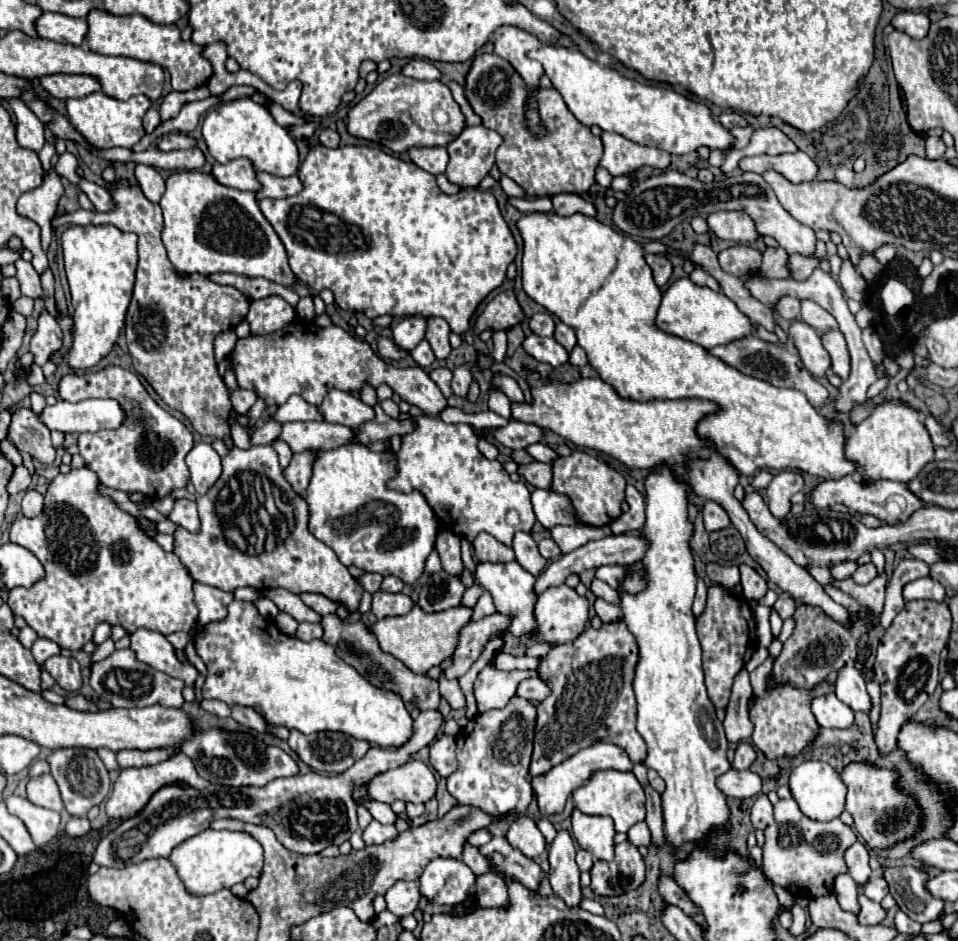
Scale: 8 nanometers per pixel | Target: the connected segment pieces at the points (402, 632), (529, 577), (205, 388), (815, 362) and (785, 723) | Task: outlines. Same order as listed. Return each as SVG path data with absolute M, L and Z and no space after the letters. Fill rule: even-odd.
M418 605L412 607L410 613L400 617L384 617L376 625L372 625L372 633L376 635L380 647L400 659L412 673L428 673L432 667L450 659L458 645L458 635L464 625L472 621L472 607L450 607L446 611L426 613Z
M516 561L510 563L478 563L476 565L476 573L474 579L478 585L482 585L486 591L492 593L494 597L494 605L500 613L512 615L512 627L510 633L518 639L528 639L528 635L532 633L532 629L536 629L536 621L534 621L534 613L532 607L536 603L536 595L532 591L536 577L532 573L528 573L526 569L522 569L522 565L518 565Z
M114 183L114 191L110 191L112 199L116 201L116 211L112 213L98 213L98 211L86 211L86 209L78 209L74 213L55 215L51 224L54 228L65 226L69 223L76 225L104 225L110 223L122 231L132 231L138 235L138 269L136 269L136 283L134 283L134 293L132 293L132 301L126 313L126 343L134 361L136 371L154 387L154 391L160 395L160 399L184 413L192 427L204 435L204 437L216 437L222 439L226 443L228 449L234 447L232 437L230 437L230 427L228 427L228 415L232 411L230 405L230 397L228 397L228 389L224 385L224 381L218 375L216 369L216 361L214 361L214 337L220 331L228 331L234 329L246 315L248 315L248 307L250 307L250 299L246 295L242 295L238 289L234 287L222 287L218 283L214 283L210 277L200 275L200 273L192 273L192 275L184 275L180 271L174 269L174 265L168 261L166 257L166 249L162 243L162 211L160 205L150 203L138 185L130 187L128 183Z
M794 321L788 329L788 335L790 335L794 347L798 349L804 367L814 377L822 377L826 373L826 369L830 367L830 355L822 347L818 333L804 321Z
M768 657L762 665L758 665L750 673L750 681L752 681L752 689L754 689L754 703L750 707L750 721L754 723L752 743L768 759L782 759L782 757L792 759L818 739L820 725L818 725L818 721L814 721L810 703L820 695L834 693L834 683L824 679L822 683L818 683L810 689L796 689L790 683L772 685L772 679L774 679L772 665L774 665L774 657Z

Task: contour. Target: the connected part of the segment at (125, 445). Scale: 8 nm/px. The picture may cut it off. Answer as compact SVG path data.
M104 367L100 371L84 373L84 375L68 373L60 381L60 397L64 401L80 401L80 399L88 399L88 397L114 397L122 405L122 409L126 409L128 415L124 417L124 423L118 429L82 433L80 439L78 439L80 455L86 461L86 467L92 469L104 485L108 485L112 489L120 489L128 495L140 493L144 499L162 499L162 497L170 495L170 491L184 489L190 483L190 471L188 471L188 465L186 465L186 455L194 447L192 433L188 431L188 427L184 423L180 423L176 417L172 417L168 411L164 411L148 395L144 385L140 383L140 379L132 371L122 369L122 367Z

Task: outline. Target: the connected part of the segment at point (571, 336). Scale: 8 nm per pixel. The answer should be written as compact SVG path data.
M558 323L558 325L556 325L554 339L556 339L556 341L558 341L558 343L568 351L568 353L572 353L572 349L574 349L576 343L578 343L574 329L568 327L568 325L564 325L564 323Z

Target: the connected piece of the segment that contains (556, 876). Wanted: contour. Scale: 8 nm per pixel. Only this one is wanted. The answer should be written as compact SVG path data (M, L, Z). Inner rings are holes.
M560 831L548 849L550 871L548 879L554 893L568 905L578 907L582 901L580 893L580 871L574 861L576 849L568 831Z

